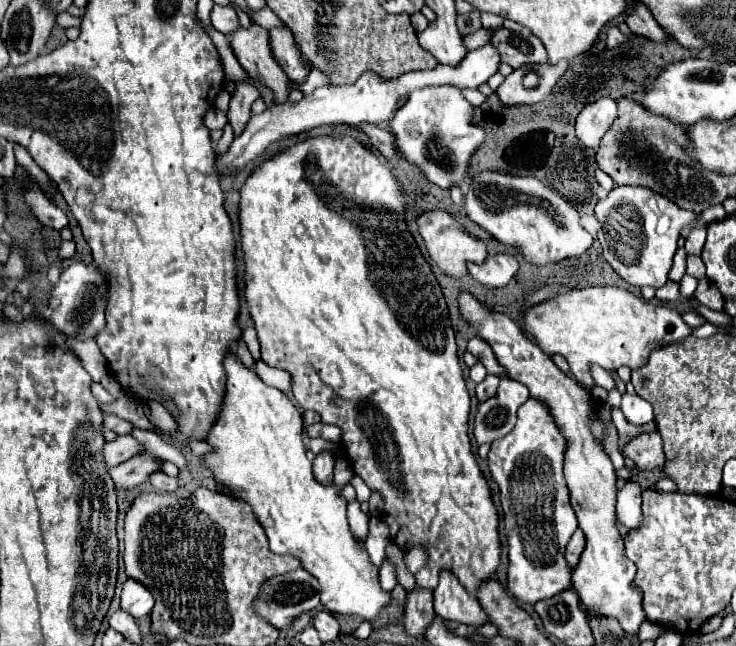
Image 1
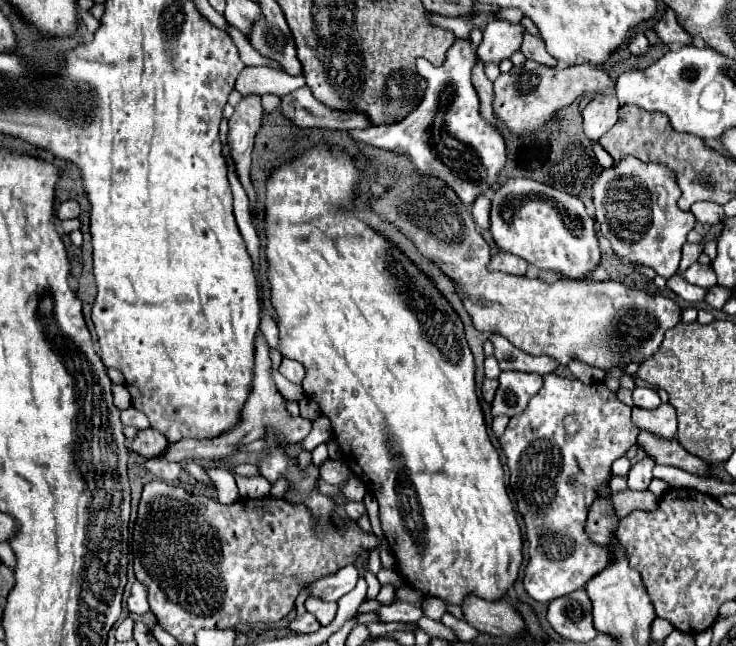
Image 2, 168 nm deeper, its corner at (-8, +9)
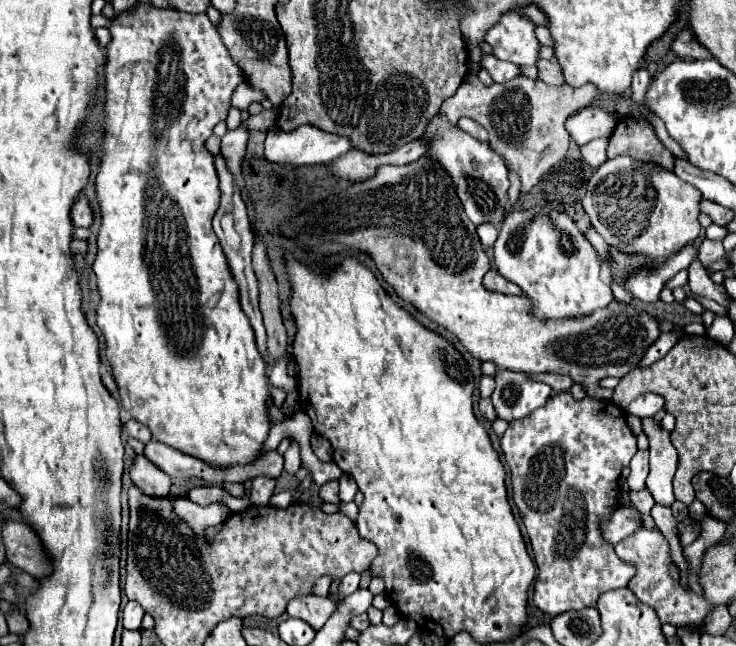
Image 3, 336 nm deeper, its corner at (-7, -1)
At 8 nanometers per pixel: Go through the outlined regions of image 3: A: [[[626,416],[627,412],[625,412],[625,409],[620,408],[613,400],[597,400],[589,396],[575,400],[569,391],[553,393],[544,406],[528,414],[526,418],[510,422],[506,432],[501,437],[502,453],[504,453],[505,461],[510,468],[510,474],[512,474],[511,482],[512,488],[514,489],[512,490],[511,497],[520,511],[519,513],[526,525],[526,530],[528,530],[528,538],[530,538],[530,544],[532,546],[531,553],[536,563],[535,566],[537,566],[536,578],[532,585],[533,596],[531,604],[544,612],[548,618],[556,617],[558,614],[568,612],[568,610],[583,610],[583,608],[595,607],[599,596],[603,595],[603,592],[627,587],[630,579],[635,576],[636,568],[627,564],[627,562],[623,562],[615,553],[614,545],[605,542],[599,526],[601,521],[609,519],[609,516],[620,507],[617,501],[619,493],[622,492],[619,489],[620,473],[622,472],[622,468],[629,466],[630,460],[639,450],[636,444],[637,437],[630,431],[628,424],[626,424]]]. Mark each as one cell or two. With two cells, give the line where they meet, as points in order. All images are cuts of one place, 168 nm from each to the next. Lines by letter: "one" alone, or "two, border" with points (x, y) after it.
A: one

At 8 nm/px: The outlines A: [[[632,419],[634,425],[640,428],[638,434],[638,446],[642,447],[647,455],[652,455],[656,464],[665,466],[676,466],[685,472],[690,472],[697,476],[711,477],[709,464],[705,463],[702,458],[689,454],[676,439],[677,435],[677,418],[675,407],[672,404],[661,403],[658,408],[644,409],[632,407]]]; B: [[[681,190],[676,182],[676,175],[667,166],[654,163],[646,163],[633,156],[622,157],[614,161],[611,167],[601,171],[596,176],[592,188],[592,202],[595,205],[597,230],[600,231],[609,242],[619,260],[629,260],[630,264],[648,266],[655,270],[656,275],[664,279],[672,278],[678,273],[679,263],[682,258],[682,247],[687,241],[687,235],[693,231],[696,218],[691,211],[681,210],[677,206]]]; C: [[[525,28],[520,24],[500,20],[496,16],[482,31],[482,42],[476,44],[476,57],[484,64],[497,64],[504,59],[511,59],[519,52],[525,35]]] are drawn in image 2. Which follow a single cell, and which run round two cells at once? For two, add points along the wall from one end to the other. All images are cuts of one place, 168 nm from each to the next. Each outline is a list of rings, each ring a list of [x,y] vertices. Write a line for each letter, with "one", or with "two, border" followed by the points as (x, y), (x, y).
A: two, border (640, 430), (646, 430), (663, 440), (675, 439)
B: one
C: one

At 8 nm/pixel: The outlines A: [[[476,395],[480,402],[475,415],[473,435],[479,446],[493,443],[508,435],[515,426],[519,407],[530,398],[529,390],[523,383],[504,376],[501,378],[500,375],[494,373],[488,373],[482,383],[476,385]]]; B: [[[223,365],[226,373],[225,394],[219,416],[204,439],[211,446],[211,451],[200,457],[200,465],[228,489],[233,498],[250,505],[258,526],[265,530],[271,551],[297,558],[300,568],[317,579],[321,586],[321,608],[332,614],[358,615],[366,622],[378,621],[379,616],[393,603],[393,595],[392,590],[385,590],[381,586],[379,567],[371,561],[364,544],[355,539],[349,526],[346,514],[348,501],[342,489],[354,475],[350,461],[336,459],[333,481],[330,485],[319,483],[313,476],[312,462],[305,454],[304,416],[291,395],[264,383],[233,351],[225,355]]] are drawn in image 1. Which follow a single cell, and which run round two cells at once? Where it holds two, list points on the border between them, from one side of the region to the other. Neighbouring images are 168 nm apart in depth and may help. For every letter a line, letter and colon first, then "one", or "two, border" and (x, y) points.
A: two, border (502, 378), (498, 382), (498, 387), (494, 394), (489, 398), (480, 400)
B: one

